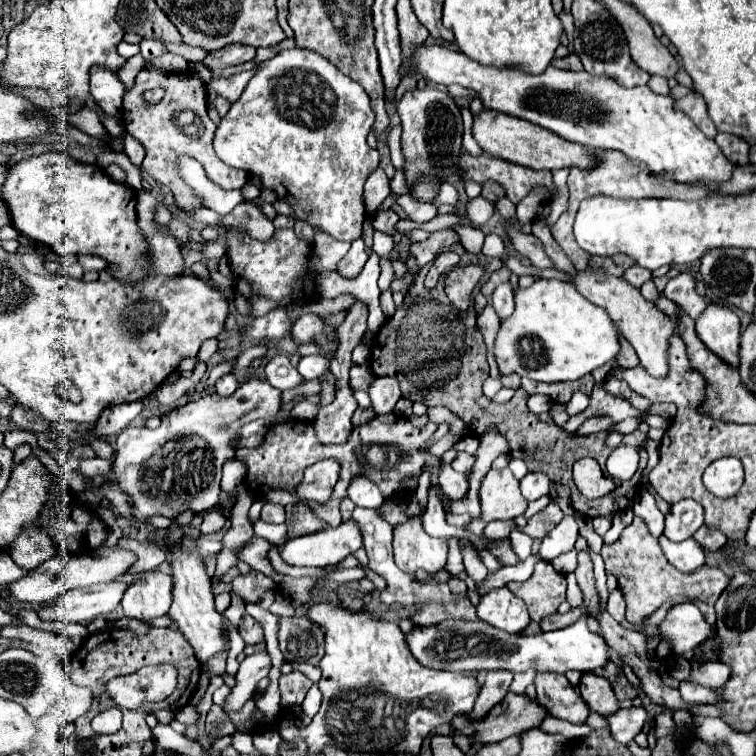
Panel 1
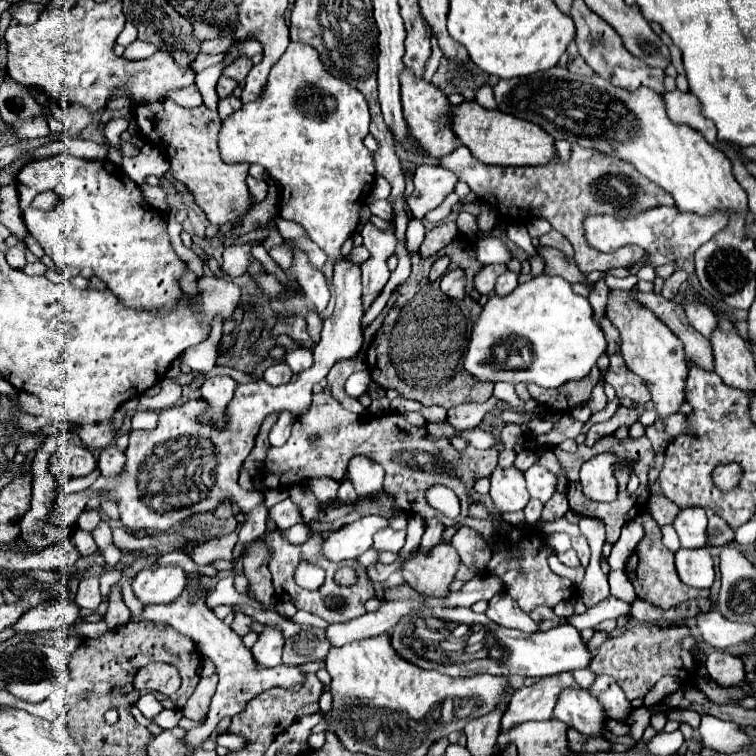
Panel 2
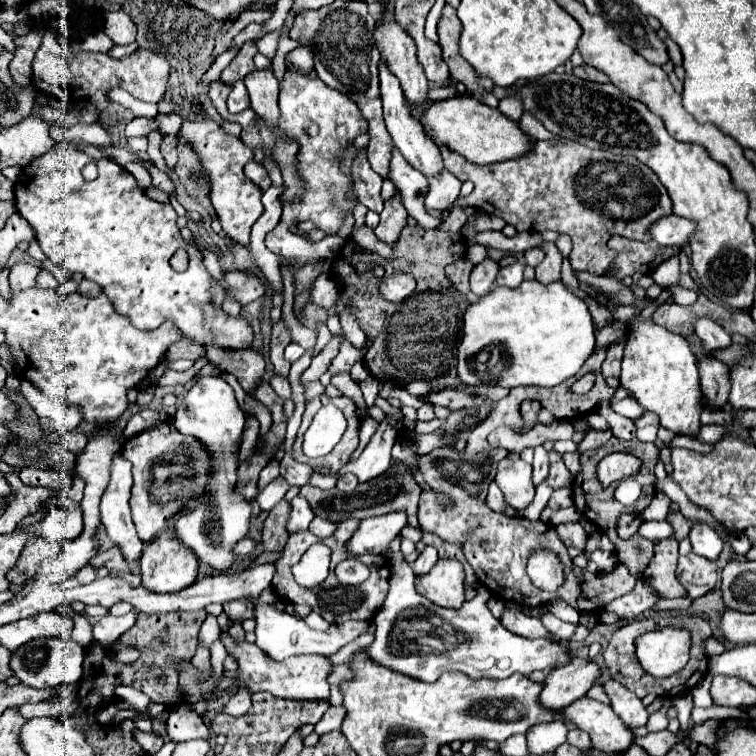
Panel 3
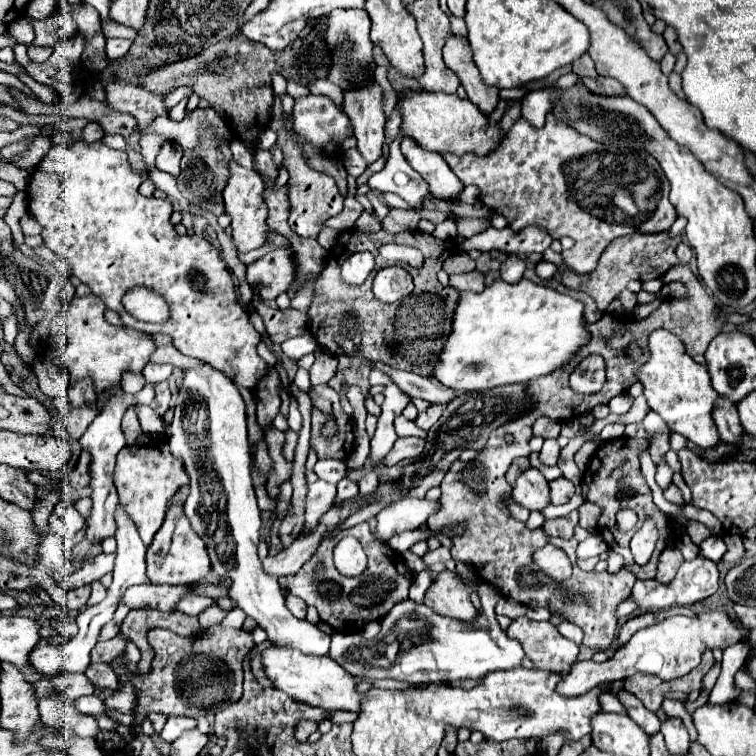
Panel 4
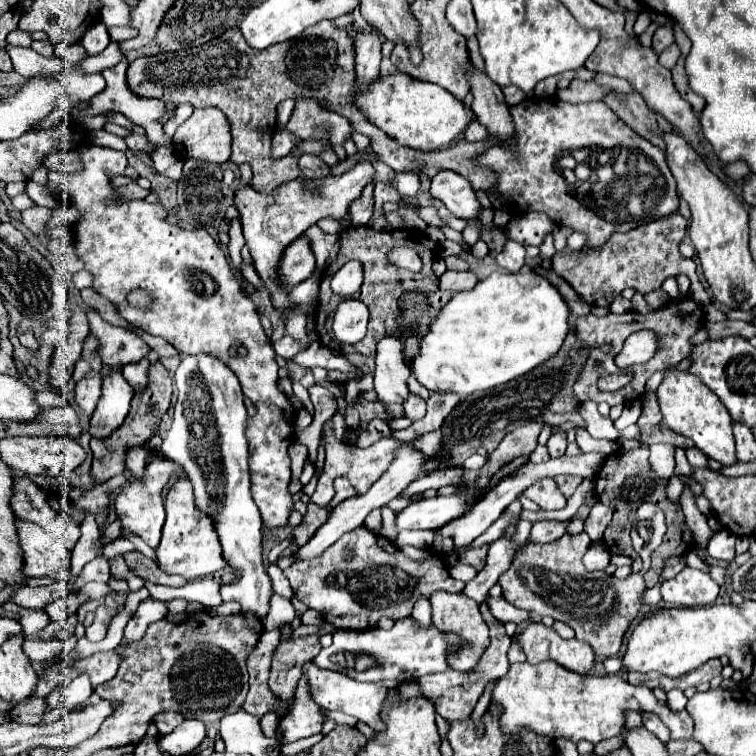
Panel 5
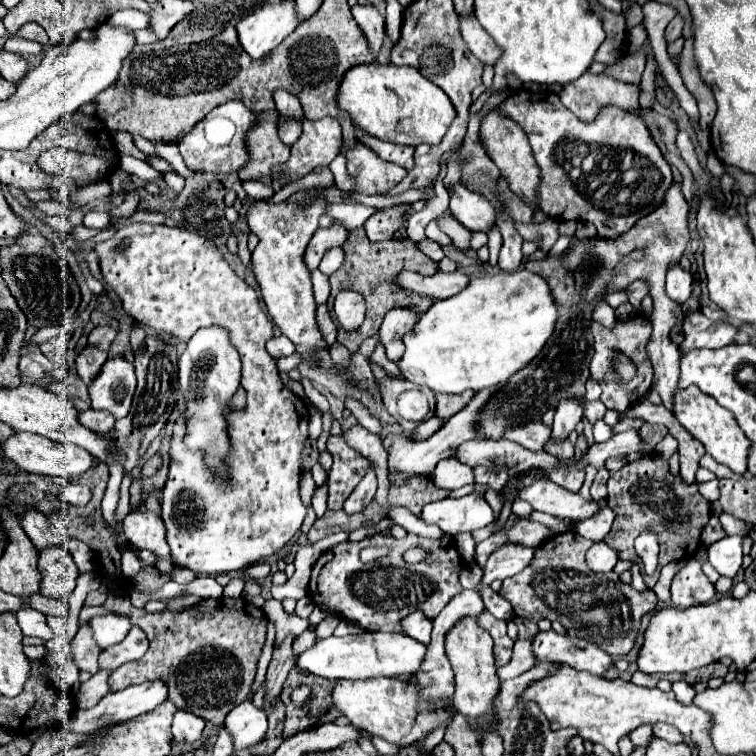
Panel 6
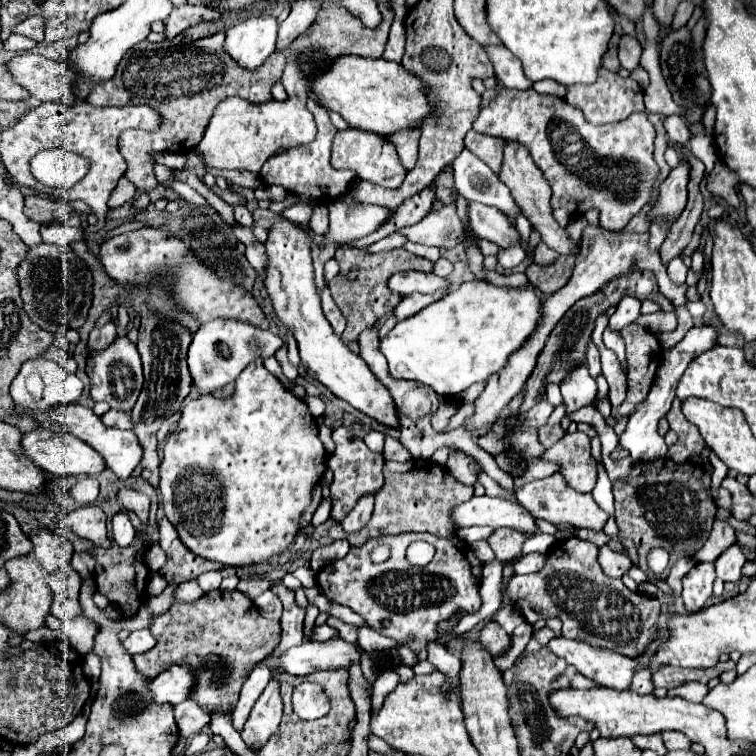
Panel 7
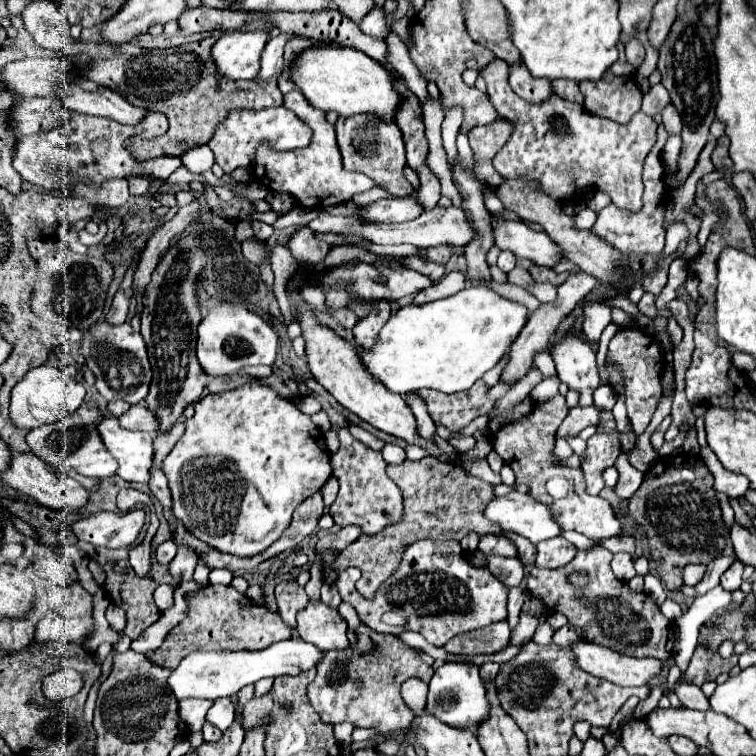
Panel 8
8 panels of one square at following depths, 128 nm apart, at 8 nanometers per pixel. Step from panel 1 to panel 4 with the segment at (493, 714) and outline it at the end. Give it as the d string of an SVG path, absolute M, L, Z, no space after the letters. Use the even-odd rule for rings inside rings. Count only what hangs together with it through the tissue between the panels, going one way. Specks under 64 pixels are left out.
M724 610L700 612L698 616L692 616L692 618L672 616L660 624L638 630L624 646L616 650L616 654L610 660L602 664L596 664L592 660L576 662L572 670L562 678L564 682L558 684L558 692L562 696L580 696L580 694L586 694L586 690L594 686L616 682L616 680L626 680L638 672L654 674L662 680L674 680L694 670L700 664L700 656L704 654L704 650L714 650L714 648L724 650L738 642L742 642L742 626L734 622Z

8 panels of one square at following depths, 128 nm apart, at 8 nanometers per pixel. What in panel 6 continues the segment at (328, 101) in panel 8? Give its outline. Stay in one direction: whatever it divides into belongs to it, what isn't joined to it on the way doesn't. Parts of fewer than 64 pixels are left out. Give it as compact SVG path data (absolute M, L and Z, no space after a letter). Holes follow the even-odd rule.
M354 66L340 80L340 94L336 96L336 102L340 110L344 110L352 118L356 128L380 140L406 146L438 144L456 118L450 98L410 66Z

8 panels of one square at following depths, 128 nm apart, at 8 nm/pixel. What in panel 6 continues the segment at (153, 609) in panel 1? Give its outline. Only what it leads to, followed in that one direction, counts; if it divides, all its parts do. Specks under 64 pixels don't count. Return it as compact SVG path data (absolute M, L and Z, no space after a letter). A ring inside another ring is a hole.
M128 224L122 226L110 240L96 244L94 250L100 256L104 280L114 288L114 292L122 300L124 310L138 324L148 324L154 330L164 330L182 342L188 342L198 328L210 324L224 326L230 332L232 344L240 352L246 406L242 410L226 412L230 452L224 458L228 476L222 484L214 480L214 468L204 462L204 452L190 450L184 444L188 414L180 414L174 424L170 442L170 470L162 488L162 520L168 532L166 538L170 544L172 562L196 574L216 576L242 570L262 558L280 552L300 530L306 516L306 506L300 498L300 478L304 442L308 440L308 408L304 406L302 398L284 388L278 376L276 360L266 352L266 342L272 338L272 322L262 312L258 294L234 274L212 240L186 228L168 228L162 224ZM124 238L130 238L130 246L126 250L118 250L118 244Z

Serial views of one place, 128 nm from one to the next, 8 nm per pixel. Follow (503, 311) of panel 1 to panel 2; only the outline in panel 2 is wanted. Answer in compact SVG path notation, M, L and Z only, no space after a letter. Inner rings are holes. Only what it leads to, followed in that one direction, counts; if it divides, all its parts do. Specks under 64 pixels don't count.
M506 270L498 280L496 280L496 288L494 288L494 292L498 294L498 296L504 296L504 294L510 294L516 286L518 286L518 272L510 272L510 270Z

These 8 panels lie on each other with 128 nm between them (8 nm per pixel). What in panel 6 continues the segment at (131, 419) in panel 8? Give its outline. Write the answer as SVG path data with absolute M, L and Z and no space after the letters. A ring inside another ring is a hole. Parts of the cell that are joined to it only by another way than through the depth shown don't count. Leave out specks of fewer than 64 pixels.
M86 410L80 414L80 422L98 434L108 434L112 432L116 418L112 418L112 414L108 414L106 410Z

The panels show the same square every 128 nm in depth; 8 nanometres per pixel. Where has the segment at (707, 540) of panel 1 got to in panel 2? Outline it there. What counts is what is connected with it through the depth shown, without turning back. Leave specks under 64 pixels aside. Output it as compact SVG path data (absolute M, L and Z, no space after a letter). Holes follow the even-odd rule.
M725 526L721 529L716 529L716 532L709 531L708 544L710 546L721 546L734 540L734 531Z

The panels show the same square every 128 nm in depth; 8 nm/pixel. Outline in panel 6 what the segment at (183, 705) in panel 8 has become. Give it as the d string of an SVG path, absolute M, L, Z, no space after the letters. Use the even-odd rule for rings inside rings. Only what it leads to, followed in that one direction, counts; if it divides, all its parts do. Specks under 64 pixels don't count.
M176 710L174 722L172 722L172 734L176 742L196 742L202 736L204 720L196 718L196 714L188 714L184 710Z

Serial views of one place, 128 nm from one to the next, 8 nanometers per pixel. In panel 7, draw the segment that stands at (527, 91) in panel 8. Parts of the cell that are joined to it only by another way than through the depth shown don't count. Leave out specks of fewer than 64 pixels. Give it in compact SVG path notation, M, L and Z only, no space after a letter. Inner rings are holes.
M486 46L490 60L494 64L496 70L496 78L508 86L508 88L516 88L516 90L528 90L532 88L532 80L526 78L520 60L506 50L506 46Z

